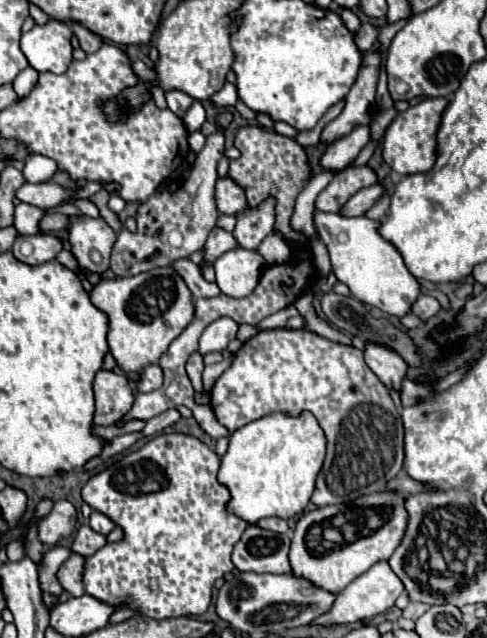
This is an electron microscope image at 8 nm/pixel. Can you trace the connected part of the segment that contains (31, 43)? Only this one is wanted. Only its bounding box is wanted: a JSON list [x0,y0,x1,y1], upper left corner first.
[20,20,72,74]

